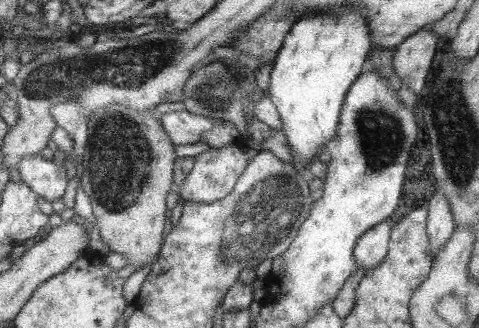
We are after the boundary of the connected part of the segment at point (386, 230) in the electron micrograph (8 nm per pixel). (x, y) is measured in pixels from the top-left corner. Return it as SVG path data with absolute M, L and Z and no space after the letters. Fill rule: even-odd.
M385 219L383 222L376 224L375 227L368 228L356 240L352 253L358 267L362 267L365 270L366 268L377 266L383 260L387 252L390 230L391 226Z

